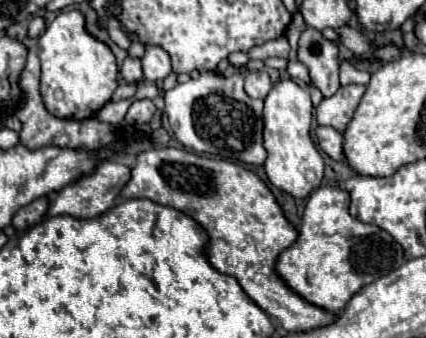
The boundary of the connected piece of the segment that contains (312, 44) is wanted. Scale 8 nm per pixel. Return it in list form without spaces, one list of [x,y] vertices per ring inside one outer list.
[[[312,27],[302,31],[298,61],[308,67],[308,75],[322,95],[334,95],[338,91],[338,45],[328,41],[322,31]]]

